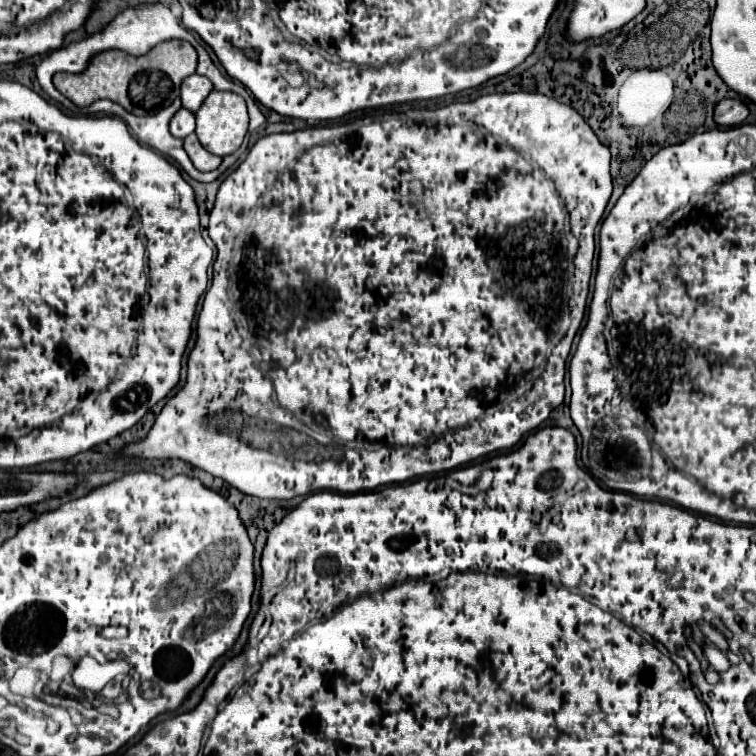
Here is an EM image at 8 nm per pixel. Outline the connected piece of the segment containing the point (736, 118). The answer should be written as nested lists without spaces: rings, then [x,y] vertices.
[[[723,99],[713,111],[713,121],[721,127],[733,127],[747,119],[749,109],[739,99]]]

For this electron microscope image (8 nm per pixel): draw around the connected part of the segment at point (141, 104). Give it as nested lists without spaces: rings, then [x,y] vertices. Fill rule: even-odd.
[[[173,39],[159,43],[143,57],[133,57],[119,49],[101,51],[91,57],[83,73],[55,73],[53,83],[63,95],[67,95],[79,107],[87,107],[99,99],[109,99],[119,103],[133,115],[147,115],[163,107],[169,107],[179,97],[181,81],[193,75],[195,69],[197,51],[189,43]]]

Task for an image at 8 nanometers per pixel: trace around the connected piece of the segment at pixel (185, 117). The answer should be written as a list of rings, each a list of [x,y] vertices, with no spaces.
[[[179,109],[173,115],[173,119],[169,123],[169,129],[171,129],[171,135],[175,135],[179,139],[185,139],[189,133],[195,131],[195,117],[193,117],[193,113],[187,111],[187,109]]]

